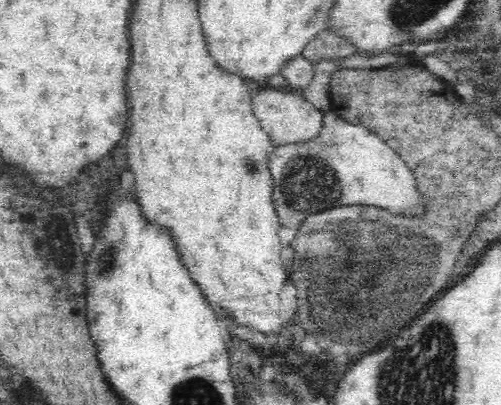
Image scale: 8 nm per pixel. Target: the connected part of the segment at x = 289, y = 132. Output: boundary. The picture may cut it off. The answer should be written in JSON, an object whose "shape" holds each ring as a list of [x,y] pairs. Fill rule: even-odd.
{"shape":[[[261,89],[256,91],[251,99],[253,106],[253,113],[255,118],[260,122],[260,128],[268,134],[270,142],[274,147],[302,144],[317,139],[321,135],[324,128],[324,113],[316,110],[316,107],[312,106],[300,92],[293,90],[283,89]]]}

